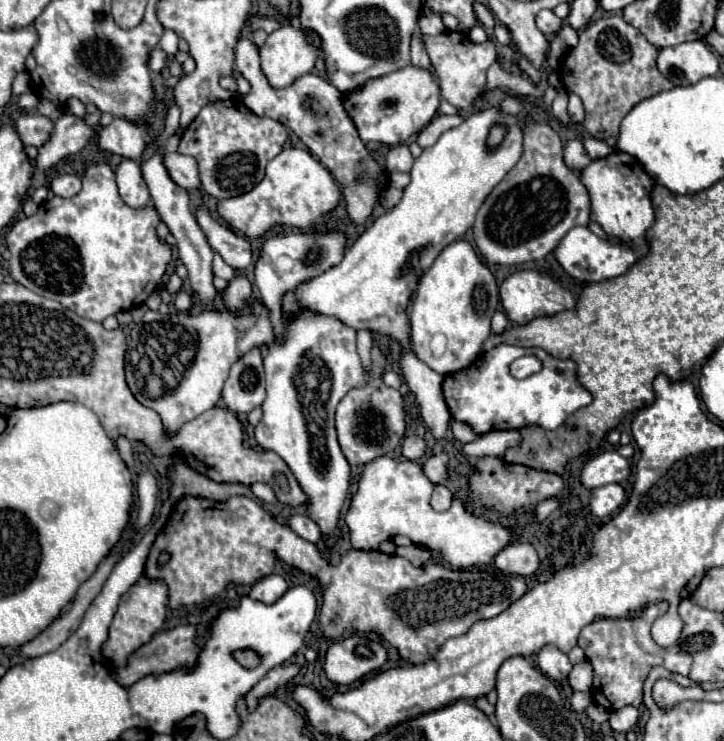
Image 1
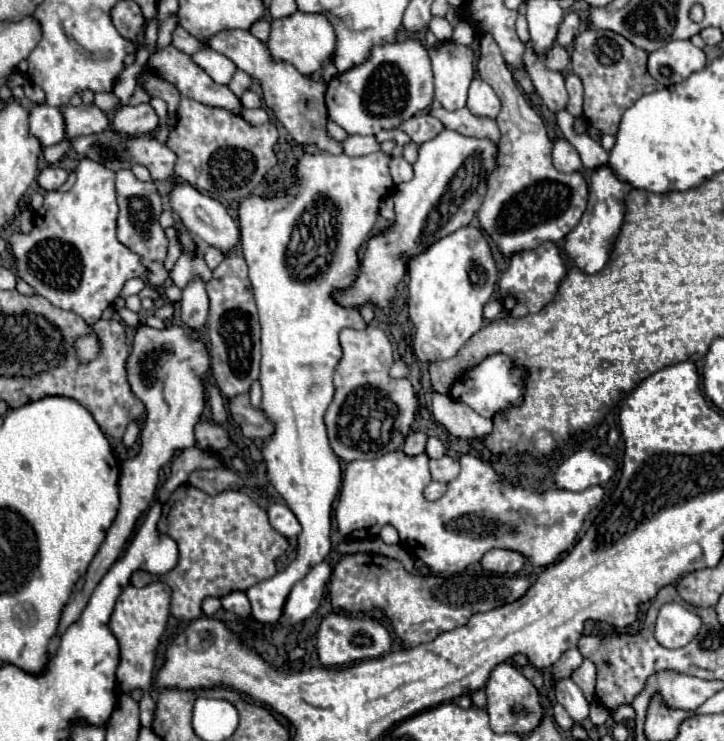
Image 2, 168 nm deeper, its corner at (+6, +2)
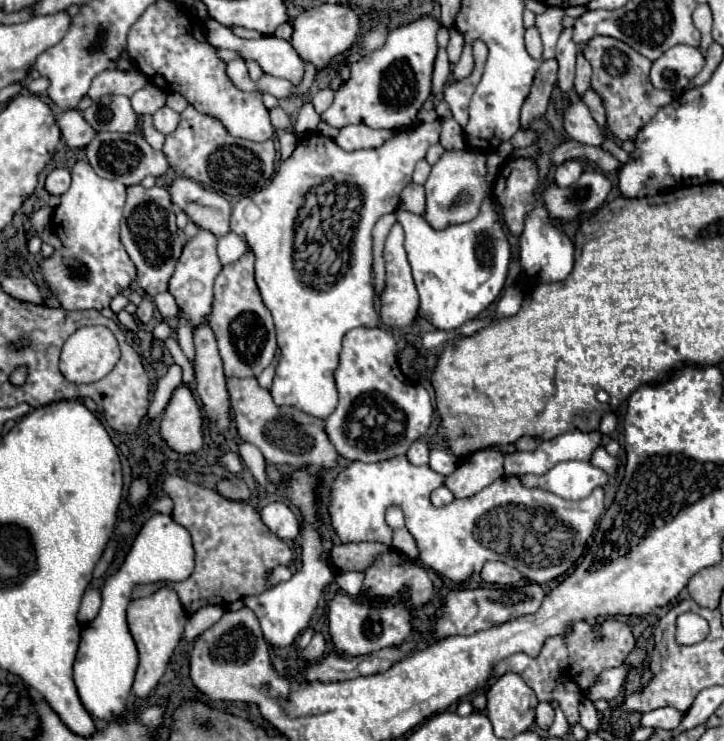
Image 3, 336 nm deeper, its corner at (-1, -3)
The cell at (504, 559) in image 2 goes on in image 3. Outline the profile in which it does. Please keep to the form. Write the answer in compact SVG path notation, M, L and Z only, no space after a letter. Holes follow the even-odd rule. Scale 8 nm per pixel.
M489 561L489 563L485 563L485 567L481 571L481 579L487 583L495 583L495 585L513 585L513 583L521 581L523 575L515 567L509 567L507 563Z

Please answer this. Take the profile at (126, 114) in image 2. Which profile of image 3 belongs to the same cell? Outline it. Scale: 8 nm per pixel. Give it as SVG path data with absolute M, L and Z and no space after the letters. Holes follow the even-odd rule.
M163 107L163 109L159 109L159 111L153 113L153 127L157 131L165 133L165 135L173 133L175 127L177 127L177 123L179 123L179 115L173 109L169 109L169 107Z

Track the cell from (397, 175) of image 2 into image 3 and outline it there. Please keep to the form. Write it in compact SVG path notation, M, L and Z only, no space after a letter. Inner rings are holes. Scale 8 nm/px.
M409 183L403 193L401 193L401 209L409 211L409 213L417 213L421 215L425 209L425 191L423 185L417 183Z

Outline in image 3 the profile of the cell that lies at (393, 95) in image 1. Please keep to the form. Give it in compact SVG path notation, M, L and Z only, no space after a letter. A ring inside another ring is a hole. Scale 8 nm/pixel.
M421 17L405 27L399 27L387 35L383 47L367 53L351 65L351 77L337 89L333 105L321 113L321 119L333 127L345 125L367 125L371 129L409 129L417 121L417 113L423 103L433 95L433 63L437 55L437 33L439 25L431 17Z

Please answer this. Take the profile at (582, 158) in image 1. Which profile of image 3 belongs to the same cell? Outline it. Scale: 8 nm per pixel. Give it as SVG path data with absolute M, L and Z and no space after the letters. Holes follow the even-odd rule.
M569 159L569 161L565 161L565 163L561 163L557 169L555 169L555 183L559 185L559 187L569 187L569 185L573 185L579 177L581 177L581 173L583 173L583 165L581 165L581 161L577 161L577 159Z

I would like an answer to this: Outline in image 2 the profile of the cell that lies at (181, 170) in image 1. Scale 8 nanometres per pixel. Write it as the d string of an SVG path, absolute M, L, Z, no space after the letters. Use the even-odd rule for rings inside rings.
M112 128L104 130L104 132L98 132L98 134L88 134L88 136L78 136L78 138L72 138L70 140L72 148L98 162L104 164L108 170L130 170L134 164L142 164L148 168L148 172L152 174L152 180L166 180L172 176L174 172L174 162L176 162L176 154L172 150L168 150L162 142L158 142L156 138L148 138L148 136L126 136L126 134L120 134L120 132L114 132Z

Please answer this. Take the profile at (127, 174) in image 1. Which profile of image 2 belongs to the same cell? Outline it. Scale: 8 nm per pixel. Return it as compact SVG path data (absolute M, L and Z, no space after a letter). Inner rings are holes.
M120 170L116 174L116 194L118 194L118 240L128 246L134 254L140 256L140 262L146 268L146 282L154 288L164 286L168 278L168 270L164 268L166 252L168 252L168 238L164 228L160 226L162 214L162 198L156 190L154 182L140 182L130 170Z

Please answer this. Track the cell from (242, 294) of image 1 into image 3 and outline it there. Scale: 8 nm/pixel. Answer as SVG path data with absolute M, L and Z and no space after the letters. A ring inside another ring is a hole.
M245 253L237 263L225 265L215 279L213 311L209 315L211 329L217 337L219 355L223 359L225 377L259 377L275 357L275 327L267 307L261 301L257 283L253 279L253 253Z

